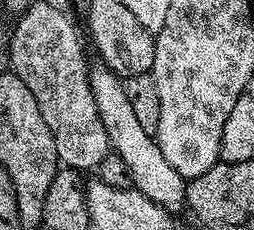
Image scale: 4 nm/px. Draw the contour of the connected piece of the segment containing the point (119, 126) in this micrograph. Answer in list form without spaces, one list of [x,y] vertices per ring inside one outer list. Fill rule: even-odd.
[[[96,65],[90,68],[89,82],[93,101],[97,105],[97,113],[101,117],[101,125],[105,127],[110,150],[117,157],[121,157],[121,161],[125,161],[126,167],[129,168],[131,186],[165,210],[178,212],[178,207],[182,208],[185,203],[188,180],[183,179],[181,173],[173,169],[173,165],[169,165],[169,161],[155,142],[154,134],[141,129],[141,121],[137,121],[137,117],[133,114],[119,76],[102,65]]]

